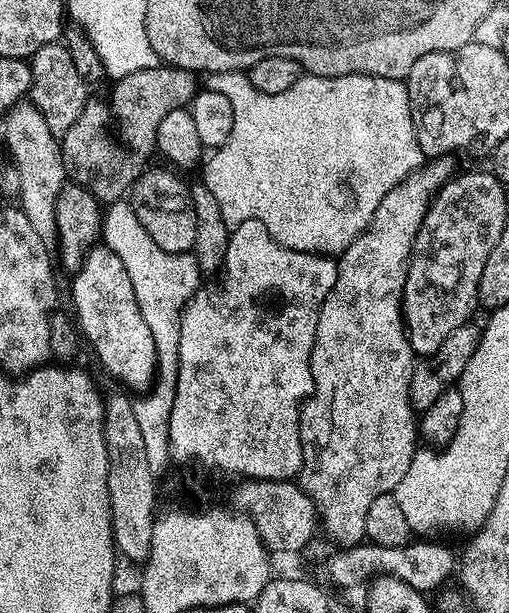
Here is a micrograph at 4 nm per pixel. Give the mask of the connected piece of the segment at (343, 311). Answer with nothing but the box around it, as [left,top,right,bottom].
[296,156,483,560]

